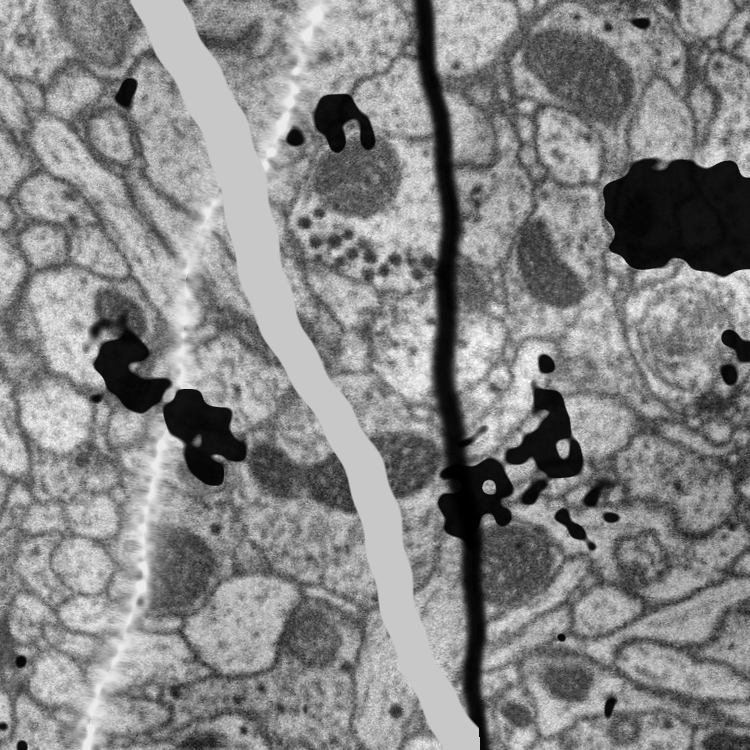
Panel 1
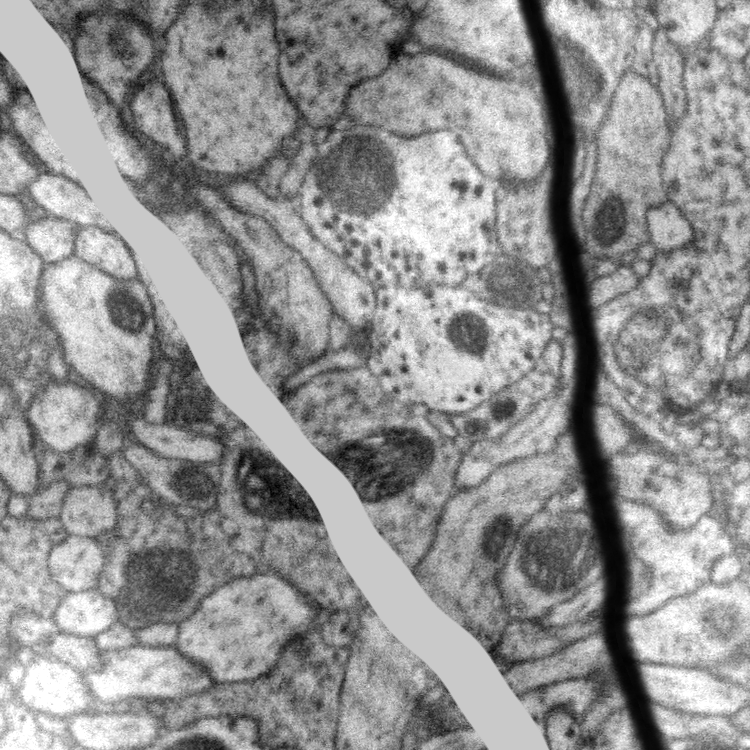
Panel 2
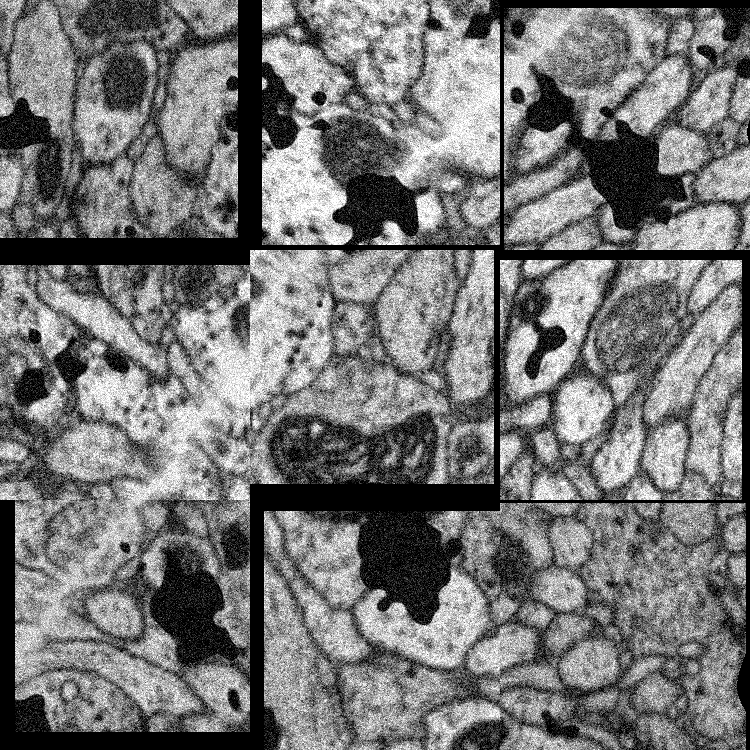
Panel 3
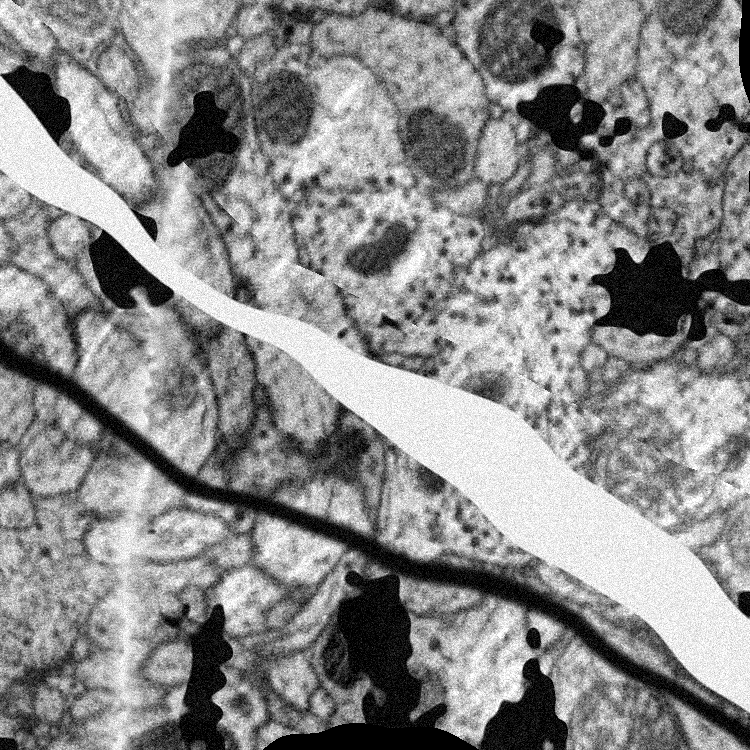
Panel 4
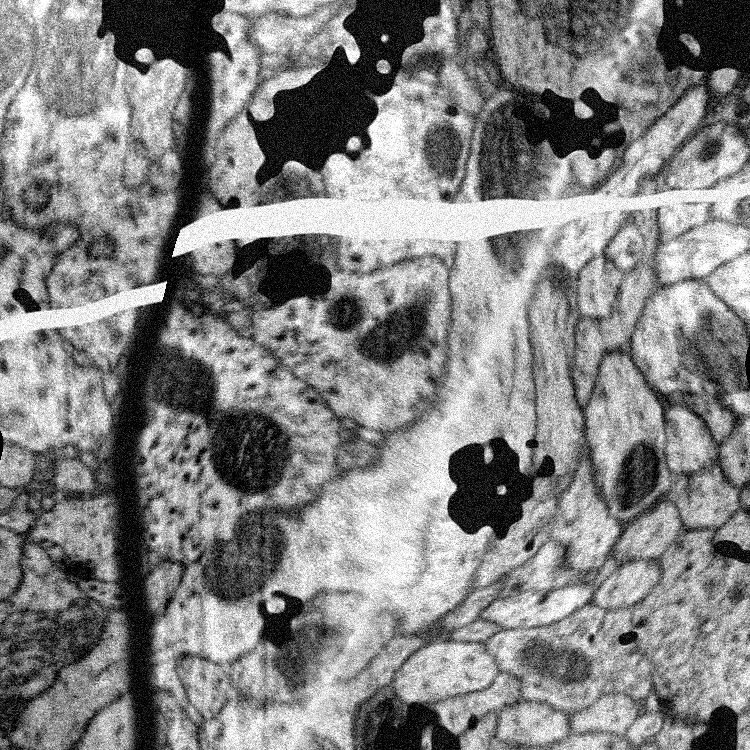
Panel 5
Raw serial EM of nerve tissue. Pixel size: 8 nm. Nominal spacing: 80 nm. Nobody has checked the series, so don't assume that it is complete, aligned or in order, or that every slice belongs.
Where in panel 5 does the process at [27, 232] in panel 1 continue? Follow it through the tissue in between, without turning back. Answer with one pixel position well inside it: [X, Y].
[625, 249]

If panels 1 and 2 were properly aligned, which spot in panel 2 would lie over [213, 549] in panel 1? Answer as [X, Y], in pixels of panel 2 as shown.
[201, 562]

